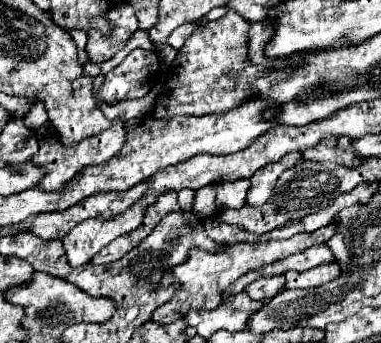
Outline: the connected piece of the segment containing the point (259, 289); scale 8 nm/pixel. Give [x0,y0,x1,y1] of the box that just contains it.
[245,275,285,299]

